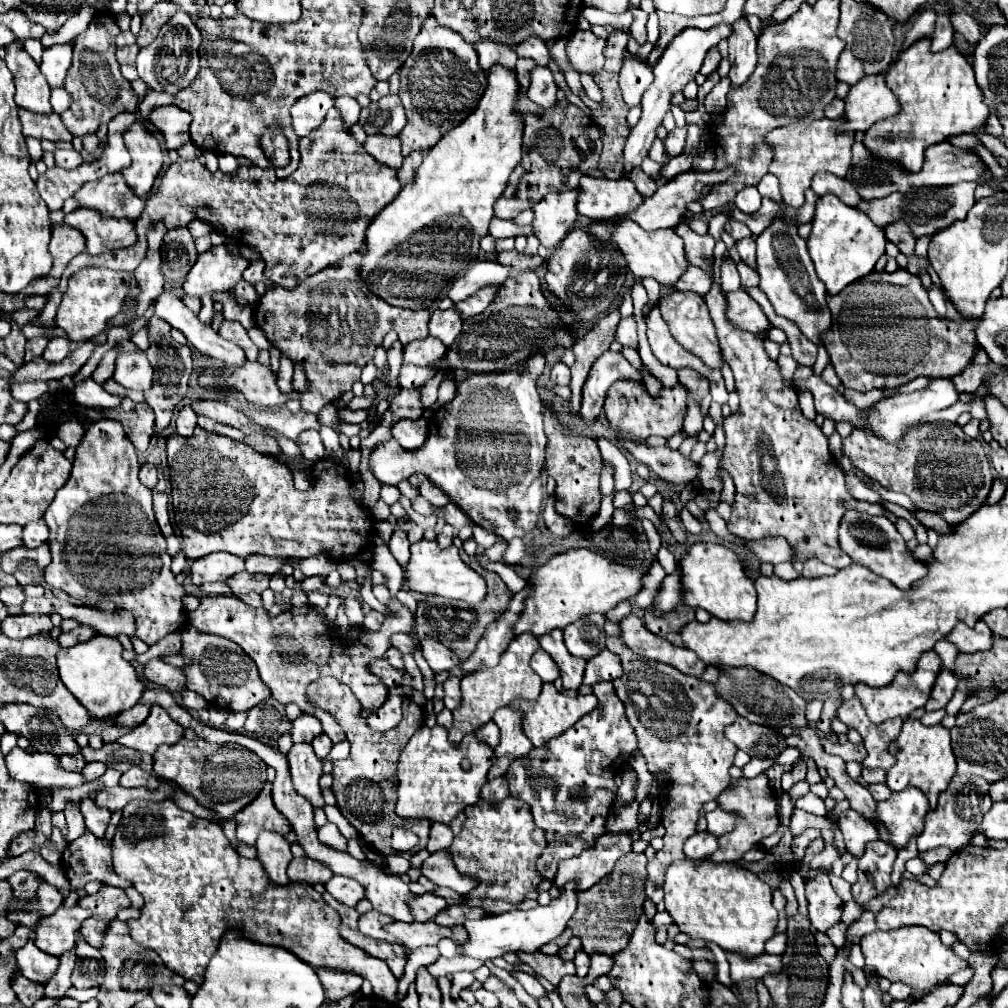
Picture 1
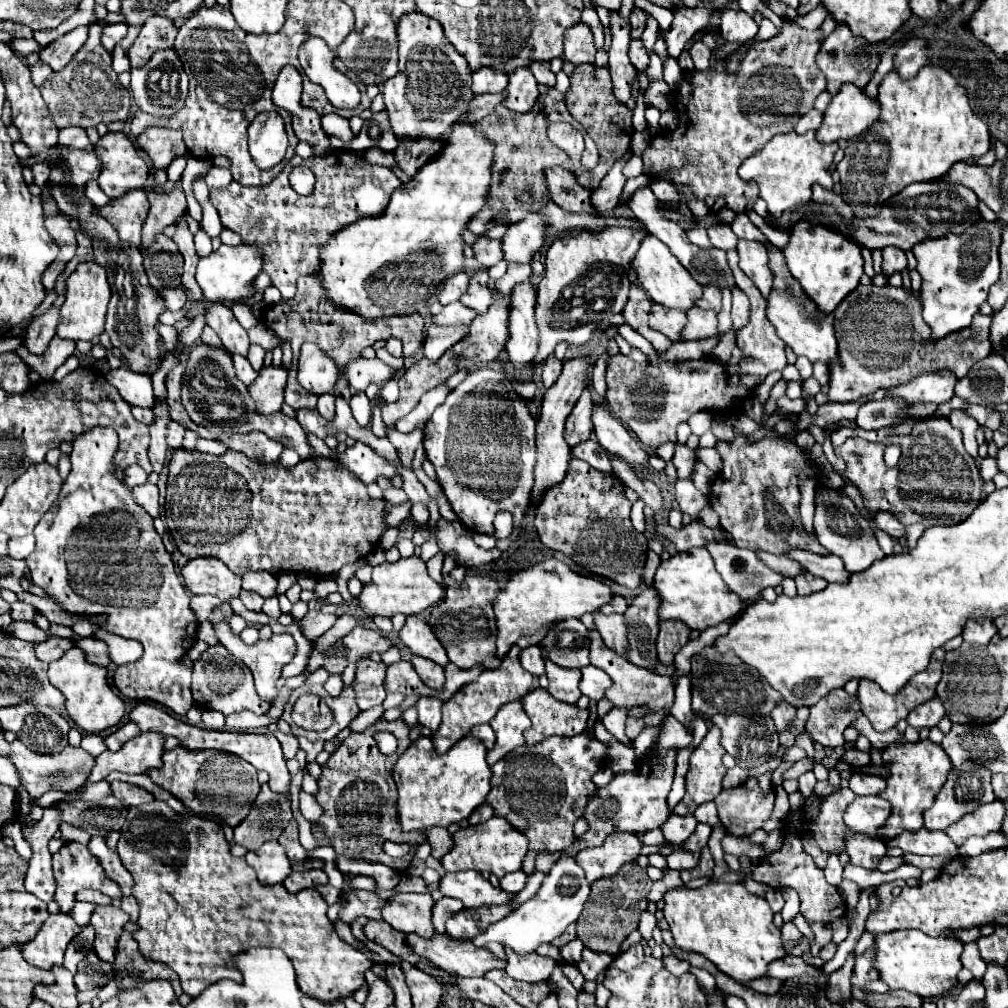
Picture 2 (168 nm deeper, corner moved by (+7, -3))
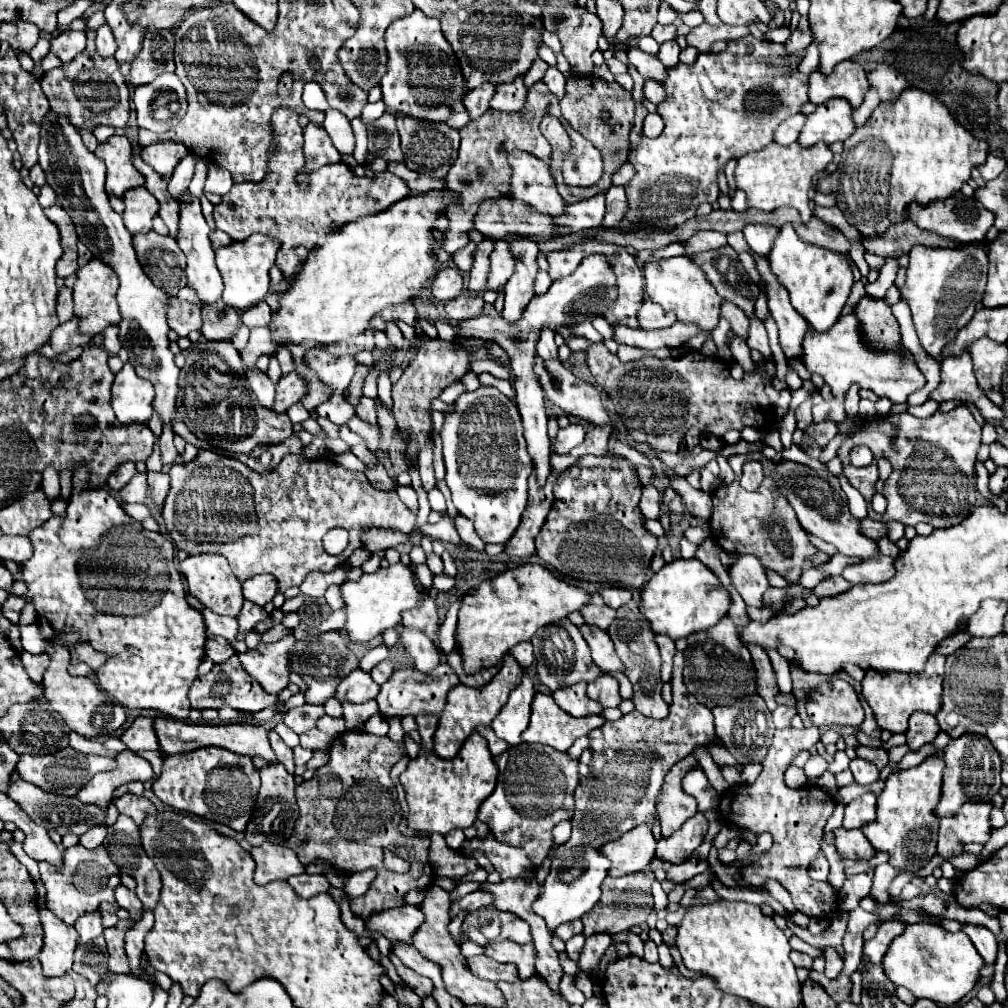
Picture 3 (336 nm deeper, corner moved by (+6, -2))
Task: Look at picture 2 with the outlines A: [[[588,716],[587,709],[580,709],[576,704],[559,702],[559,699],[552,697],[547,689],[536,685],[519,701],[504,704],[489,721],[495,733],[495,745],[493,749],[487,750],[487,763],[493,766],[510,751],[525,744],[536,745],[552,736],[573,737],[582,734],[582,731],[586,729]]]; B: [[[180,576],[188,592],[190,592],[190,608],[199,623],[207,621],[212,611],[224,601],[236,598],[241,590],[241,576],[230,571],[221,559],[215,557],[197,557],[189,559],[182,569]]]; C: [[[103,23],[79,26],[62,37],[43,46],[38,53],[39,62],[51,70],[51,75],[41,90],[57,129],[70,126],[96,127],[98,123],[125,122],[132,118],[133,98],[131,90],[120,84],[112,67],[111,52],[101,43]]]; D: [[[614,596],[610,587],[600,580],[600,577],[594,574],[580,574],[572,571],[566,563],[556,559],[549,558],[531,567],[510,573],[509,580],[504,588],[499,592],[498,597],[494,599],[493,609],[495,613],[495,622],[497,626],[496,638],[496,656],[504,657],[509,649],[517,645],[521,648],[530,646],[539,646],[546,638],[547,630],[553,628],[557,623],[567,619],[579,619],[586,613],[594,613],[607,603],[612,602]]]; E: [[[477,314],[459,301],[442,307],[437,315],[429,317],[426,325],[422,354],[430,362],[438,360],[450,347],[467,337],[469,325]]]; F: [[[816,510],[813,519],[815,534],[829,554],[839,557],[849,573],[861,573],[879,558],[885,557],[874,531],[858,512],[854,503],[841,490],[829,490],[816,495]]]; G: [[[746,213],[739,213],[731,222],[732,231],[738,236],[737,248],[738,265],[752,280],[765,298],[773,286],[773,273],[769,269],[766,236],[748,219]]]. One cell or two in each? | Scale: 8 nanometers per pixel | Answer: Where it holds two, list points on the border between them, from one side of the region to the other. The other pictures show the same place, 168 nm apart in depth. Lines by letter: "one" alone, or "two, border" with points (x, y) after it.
A: two, border (518, 702), (521, 704), (530, 722), (530, 725), (522, 734), (525, 743)
B: two, border (190, 594), (215, 594), (223, 601)
C: two, border (89, 26), (84, 42), (73, 57), (60, 70), (51, 72)
D: one
E: two, border (429, 323), (443, 326), (455, 324), (468, 326)
F: one
G: two, border (739, 238), (748, 238), (752, 241), (757, 240), (766, 246)

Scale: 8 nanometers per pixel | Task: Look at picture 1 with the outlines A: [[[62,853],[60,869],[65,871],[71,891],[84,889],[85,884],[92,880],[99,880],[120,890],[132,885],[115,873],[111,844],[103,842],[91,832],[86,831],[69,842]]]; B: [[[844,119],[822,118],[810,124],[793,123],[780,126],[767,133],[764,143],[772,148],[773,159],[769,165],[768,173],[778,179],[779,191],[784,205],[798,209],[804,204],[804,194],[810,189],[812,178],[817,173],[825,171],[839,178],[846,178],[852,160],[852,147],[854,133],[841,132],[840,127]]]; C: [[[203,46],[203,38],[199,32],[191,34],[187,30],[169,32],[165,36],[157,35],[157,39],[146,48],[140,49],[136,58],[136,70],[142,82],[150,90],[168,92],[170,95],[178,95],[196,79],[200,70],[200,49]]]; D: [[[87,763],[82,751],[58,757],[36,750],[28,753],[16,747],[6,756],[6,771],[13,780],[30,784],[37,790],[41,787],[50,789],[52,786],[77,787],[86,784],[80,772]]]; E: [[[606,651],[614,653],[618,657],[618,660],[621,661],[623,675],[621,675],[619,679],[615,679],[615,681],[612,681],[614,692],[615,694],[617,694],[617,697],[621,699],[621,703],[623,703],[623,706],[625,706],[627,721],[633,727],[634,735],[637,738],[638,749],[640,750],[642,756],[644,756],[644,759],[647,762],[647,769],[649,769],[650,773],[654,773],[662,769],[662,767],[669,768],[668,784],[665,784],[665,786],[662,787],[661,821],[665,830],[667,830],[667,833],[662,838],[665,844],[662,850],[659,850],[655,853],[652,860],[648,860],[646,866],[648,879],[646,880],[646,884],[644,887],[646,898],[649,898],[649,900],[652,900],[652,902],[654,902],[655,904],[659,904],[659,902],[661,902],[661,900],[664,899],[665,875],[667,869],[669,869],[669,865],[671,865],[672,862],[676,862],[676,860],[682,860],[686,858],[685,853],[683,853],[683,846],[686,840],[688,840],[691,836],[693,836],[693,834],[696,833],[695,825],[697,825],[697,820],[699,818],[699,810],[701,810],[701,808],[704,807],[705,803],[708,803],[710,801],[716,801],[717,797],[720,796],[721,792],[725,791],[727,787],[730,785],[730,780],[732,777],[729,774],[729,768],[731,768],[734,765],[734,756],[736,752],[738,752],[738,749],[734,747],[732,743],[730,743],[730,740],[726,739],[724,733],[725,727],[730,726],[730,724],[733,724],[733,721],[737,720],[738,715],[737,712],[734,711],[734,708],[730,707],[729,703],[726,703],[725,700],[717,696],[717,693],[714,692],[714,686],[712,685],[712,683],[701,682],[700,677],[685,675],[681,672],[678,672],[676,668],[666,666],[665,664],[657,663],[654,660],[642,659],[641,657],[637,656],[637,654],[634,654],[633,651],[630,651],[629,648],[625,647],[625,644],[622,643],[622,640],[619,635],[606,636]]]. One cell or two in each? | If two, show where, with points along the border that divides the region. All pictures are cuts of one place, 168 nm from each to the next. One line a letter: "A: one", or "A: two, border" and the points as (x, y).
A: one
B: one
C: one
D: two, border (59, 757), (59, 765), (63, 769), (79, 773)
E: one

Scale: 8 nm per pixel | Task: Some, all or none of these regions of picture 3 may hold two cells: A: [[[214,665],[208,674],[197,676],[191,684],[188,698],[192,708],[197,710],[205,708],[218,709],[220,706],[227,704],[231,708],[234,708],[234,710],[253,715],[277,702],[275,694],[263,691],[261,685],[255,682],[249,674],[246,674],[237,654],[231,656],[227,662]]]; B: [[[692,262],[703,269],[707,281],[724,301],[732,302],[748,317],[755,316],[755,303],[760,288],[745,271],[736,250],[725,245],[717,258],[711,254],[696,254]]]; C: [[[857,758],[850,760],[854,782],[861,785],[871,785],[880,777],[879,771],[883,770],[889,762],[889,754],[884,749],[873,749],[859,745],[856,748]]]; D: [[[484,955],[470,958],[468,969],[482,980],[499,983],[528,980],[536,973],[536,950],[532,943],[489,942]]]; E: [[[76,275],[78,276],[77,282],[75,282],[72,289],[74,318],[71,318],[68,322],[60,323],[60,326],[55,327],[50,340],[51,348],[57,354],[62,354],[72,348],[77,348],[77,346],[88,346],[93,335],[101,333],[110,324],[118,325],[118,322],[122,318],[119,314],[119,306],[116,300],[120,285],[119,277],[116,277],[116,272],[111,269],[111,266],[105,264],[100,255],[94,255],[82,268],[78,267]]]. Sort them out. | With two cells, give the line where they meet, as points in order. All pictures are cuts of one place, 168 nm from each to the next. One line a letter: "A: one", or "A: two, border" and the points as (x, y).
A: one
B: one
C: two, border (857, 757), (863, 757), (880, 770)
D: two, border (484, 955), (488, 955), (500, 963), (511, 962), (517, 970), (518, 978)
E: two, border (74, 317), (79, 320), (77, 329), (82, 333), (90, 333), (92, 335)

